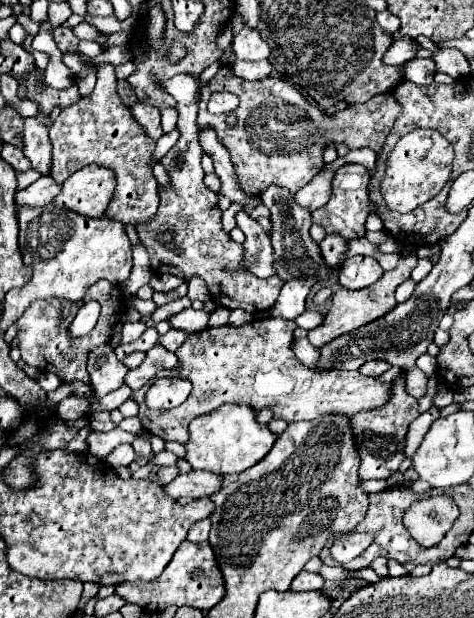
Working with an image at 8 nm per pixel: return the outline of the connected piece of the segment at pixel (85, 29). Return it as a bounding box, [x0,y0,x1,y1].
[73,20,101,40]

